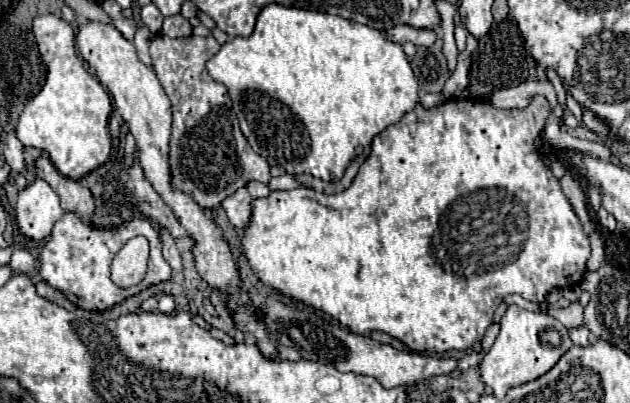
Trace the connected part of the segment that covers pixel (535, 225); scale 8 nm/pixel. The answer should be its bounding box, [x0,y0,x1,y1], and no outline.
[242,96,590,352]

